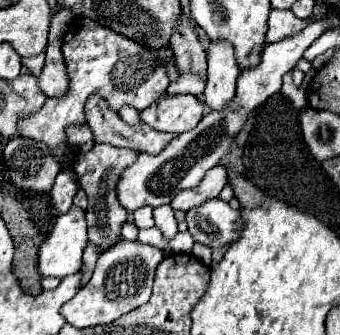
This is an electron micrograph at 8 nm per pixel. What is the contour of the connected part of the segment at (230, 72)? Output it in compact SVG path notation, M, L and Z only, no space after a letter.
M210 43L208 53L208 85L204 91L204 101L210 109L222 109L234 99L236 79L240 67L234 59L234 49L230 43Z

